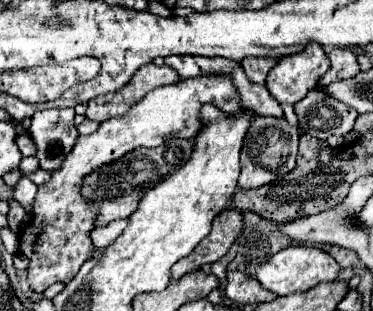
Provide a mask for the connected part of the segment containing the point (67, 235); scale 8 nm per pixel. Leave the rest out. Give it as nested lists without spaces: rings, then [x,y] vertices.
[[[188,78],[170,86],[154,88],[126,116],[110,118],[102,122],[96,132],[88,136],[78,136],[72,152],[62,162],[62,168],[58,172],[54,170],[52,180],[38,188],[38,194],[34,198],[34,218],[20,234],[18,250],[30,258],[28,282],[34,292],[44,292],[54,282],[68,284],[76,276],[80,266],[92,256],[92,242],[88,238],[88,232],[94,228],[94,218],[98,210],[96,206],[88,206],[78,192],[82,176],[92,172],[92,168],[100,168],[112,160],[118,160],[138,146],[156,148],[172,136],[188,140],[194,138],[200,130],[200,108],[208,102],[222,108],[226,114],[240,110],[240,98],[230,78]]]

